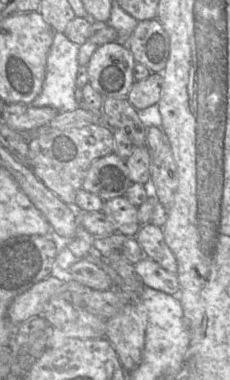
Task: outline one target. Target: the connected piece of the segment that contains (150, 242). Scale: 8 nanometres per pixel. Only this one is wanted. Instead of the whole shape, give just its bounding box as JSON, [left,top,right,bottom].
[135,222,177,273]

